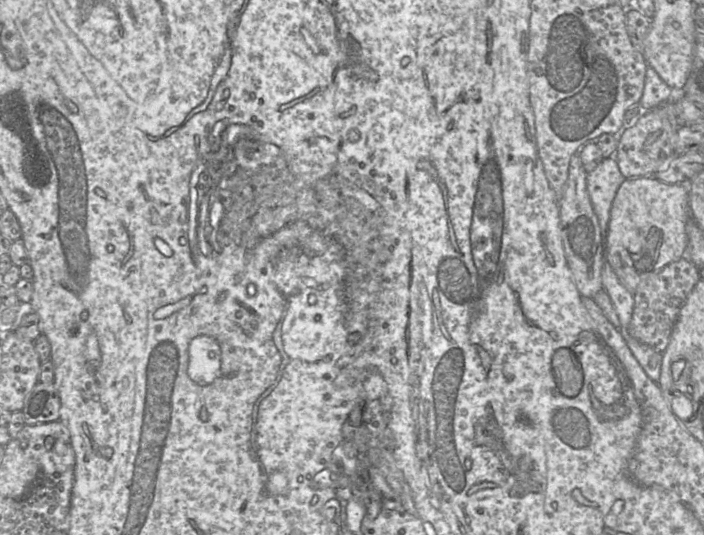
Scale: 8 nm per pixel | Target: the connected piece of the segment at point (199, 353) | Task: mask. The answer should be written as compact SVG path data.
M199 335L190 341L188 348L188 376L200 385L212 383L221 365L221 351L208 342L210 336Z

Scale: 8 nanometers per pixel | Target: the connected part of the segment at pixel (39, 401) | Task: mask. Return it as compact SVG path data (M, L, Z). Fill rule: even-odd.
M38 381L25 399L22 413L26 425L57 421L60 418L60 397L54 383Z

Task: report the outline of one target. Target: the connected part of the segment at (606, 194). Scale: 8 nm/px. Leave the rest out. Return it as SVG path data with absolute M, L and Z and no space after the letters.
M614 157L604 158L592 172L587 173L587 191L604 236L604 250L612 203L625 179Z

